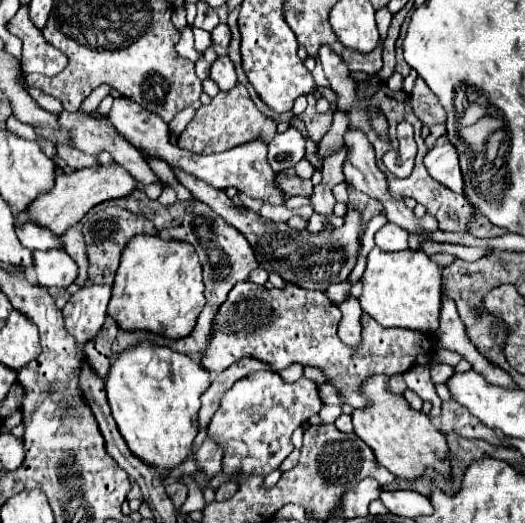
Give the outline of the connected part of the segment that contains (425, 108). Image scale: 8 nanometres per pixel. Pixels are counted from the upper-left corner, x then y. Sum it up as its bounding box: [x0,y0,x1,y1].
[410,77,446,127]

